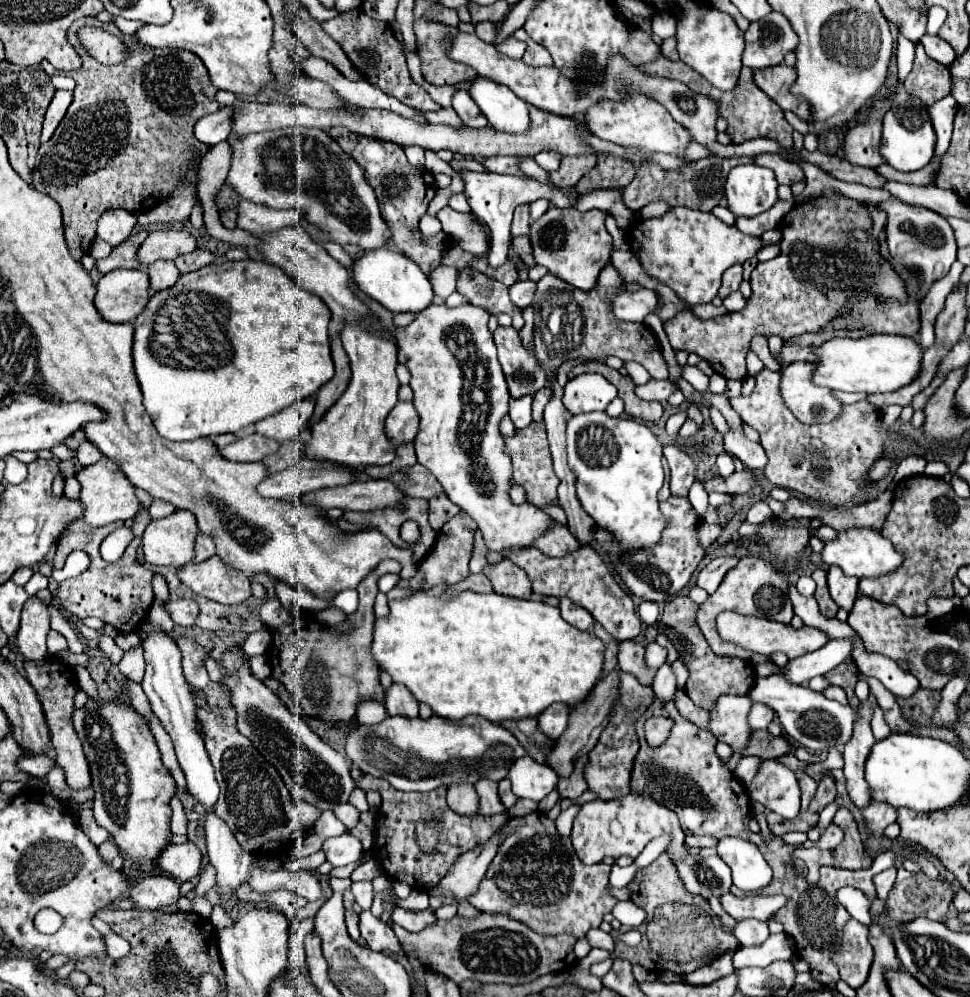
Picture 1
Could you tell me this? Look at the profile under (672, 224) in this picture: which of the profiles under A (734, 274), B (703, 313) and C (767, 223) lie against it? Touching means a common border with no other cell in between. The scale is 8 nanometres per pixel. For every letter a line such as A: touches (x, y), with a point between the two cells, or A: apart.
A: touches (722, 276)
B: touches (700, 304)
C: touches (745, 232)

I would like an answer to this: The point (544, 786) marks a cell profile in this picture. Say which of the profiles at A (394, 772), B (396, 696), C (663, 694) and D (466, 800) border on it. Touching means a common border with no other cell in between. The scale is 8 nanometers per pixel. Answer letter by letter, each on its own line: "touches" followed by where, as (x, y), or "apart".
A: touches (513, 763)
B: apart
C: apart
D: apart

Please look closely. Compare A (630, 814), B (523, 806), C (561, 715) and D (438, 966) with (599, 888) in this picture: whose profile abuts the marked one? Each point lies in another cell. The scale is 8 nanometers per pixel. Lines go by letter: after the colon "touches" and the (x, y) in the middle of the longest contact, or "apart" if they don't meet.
A: touches (577, 855)
B: touches (528, 814)
C: apart
D: touches (529, 925)

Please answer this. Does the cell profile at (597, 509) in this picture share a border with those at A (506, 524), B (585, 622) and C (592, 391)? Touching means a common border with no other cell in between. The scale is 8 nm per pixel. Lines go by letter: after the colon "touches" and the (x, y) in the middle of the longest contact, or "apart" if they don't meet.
A: apart
B: apart
C: touches (587, 412)

